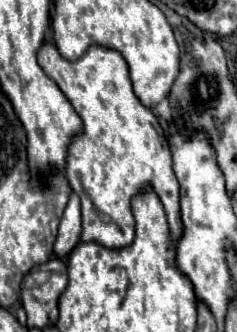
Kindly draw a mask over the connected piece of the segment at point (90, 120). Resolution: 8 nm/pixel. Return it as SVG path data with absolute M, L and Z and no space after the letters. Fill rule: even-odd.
M42 45L38 53L40 67L44 73L60 87L66 99L72 103L74 111L80 115L84 123L84 131L76 135L74 143L68 151L66 163L66 179L74 193L78 193L82 201L82 237L80 243L96 241L108 249L122 249L134 241L134 217L130 209L130 201L134 195L142 193L144 187L150 187L158 199L162 201L170 225L170 243L176 245L182 235L182 221L180 221L180 185L172 171L172 155L168 147L168 139L150 109L146 109L132 91L132 81L128 73L128 65L118 51L92 45L84 59L76 63L66 61L54 45Z

